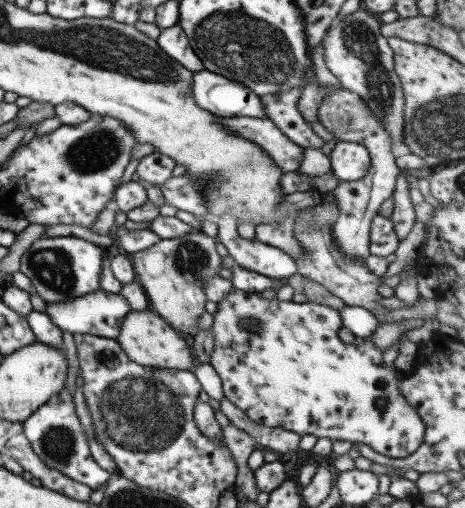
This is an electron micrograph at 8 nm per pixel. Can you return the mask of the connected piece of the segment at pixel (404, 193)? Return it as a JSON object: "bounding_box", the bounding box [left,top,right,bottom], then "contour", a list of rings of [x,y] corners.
{"bounding_box":[390,171,417,241],"contour":[[[401,171],[396,178],[393,193],[393,212],[390,217],[390,220],[394,222],[396,236],[400,237],[400,241],[408,237],[410,229],[412,229],[414,222],[417,220],[415,217],[415,206],[410,200],[410,189],[408,189],[410,186],[412,184],[408,183]]]}

